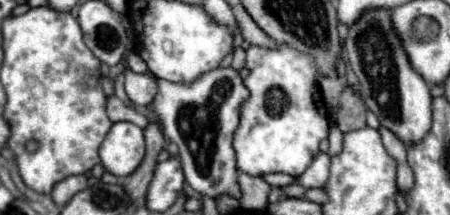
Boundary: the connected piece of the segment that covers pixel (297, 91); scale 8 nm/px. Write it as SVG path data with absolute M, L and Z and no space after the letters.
M252 46L246 52L246 68L250 76L244 78L244 84L250 90L250 98L242 104L240 126L234 134L238 170L250 176L282 172L298 178L320 152L318 146L328 138L330 126L314 60L288 46L278 46L278 50Z

